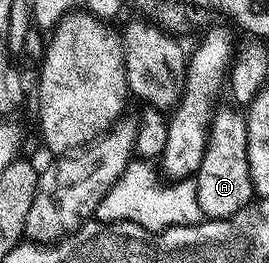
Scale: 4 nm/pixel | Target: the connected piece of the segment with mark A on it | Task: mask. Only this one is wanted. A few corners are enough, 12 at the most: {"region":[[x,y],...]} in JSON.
{"region":[[218,108],[194,176],[197,205],[227,219],[253,199],[242,110]]}

